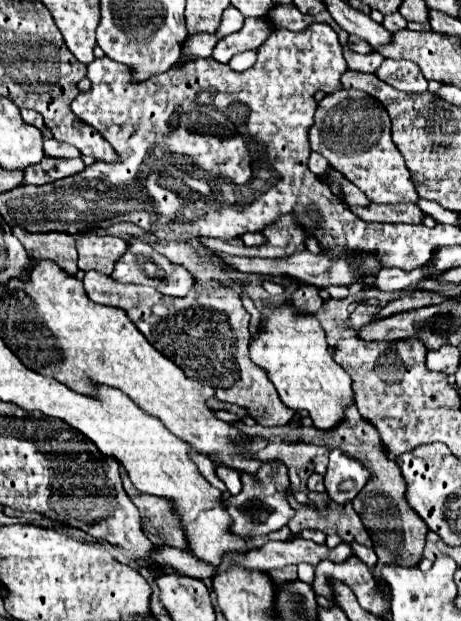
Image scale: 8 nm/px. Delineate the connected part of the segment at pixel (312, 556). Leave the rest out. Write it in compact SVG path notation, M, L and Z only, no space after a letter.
M294 538L288 542L266 542L262 548L248 550L248 554L230 554L224 558L224 564L236 560L248 568L260 568L268 572L272 568L280 568L286 564L300 564L300 562L316 566L322 560L330 560L334 564L340 564L352 556L356 554L350 544L340 544L330 550L326 544L320 546L312 540Z

